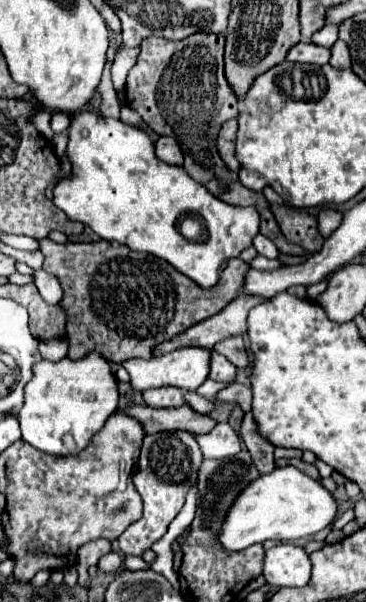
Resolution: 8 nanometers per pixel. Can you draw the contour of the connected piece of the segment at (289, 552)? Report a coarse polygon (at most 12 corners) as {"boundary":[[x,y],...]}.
{"boundary":[[302,546],[266,550],[272,586],[306,586],[310,558]]}

